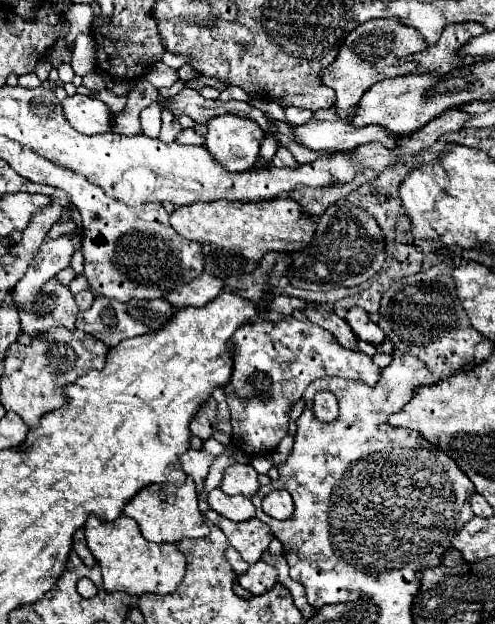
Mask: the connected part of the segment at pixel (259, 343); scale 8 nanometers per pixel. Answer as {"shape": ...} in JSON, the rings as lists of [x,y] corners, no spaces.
{"shape":[[[285,317],[277,323],[255,319],[247,325],[241,325],[233,333],[229,347],[233,349],[233,373],[229,385],[225,385],[225,397],[233,425],[231,445],[247,455],[265,455],[277,447],[277,443],[287,435],[291,407],[301,399],[311,381],[325,375],[339,375],[345,379],[361,379],[367,385],[375,385],[379,377],[379,367],[369,357],[337,345],[337,341],[333,341],[333,335],[319,325],[313,325],[311,321],[297,321],[293,317]]]}

